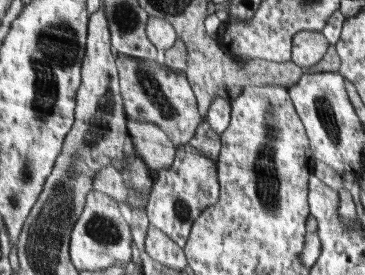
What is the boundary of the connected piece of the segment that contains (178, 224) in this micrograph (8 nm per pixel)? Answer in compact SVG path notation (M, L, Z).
M182 144L175 151L175 159L168 169L160 169L155 178L154 190L145 209L149 224L165 233L172 242L184 247L191 237L194 222L208 208L219 203L222 186L219 185L218 164L208 155L190 146Z

